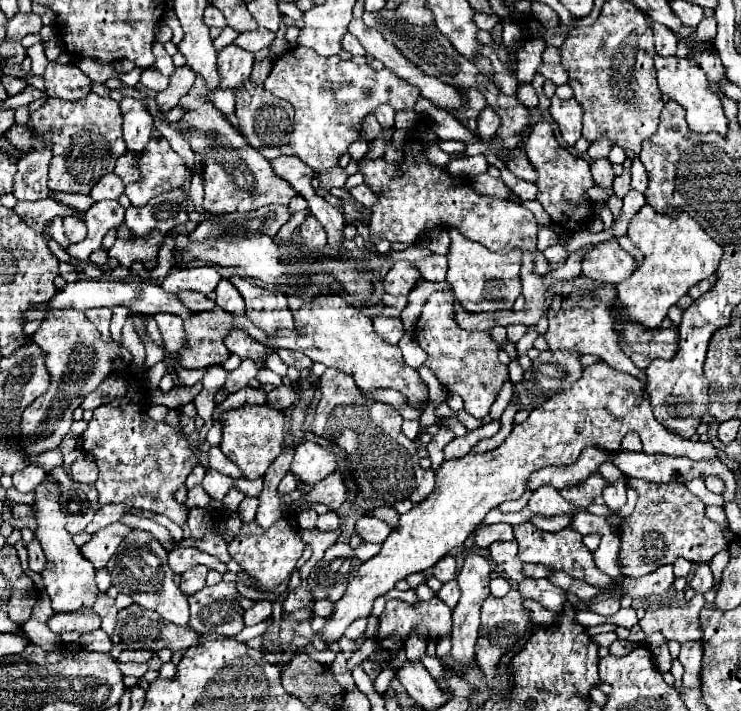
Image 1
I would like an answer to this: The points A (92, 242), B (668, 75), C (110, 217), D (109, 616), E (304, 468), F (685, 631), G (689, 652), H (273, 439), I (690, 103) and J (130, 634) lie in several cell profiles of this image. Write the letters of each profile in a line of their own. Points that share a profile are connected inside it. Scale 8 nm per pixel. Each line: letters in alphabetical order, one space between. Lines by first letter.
A C
B I
D
E
F
G
H
J

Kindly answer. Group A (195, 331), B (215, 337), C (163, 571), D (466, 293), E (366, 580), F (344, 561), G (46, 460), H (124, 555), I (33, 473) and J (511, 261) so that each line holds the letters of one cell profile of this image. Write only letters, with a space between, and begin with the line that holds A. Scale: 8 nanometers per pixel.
A B
C H
D J
E
F
G
I

